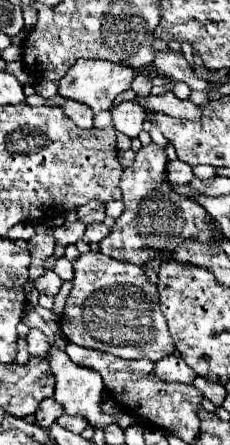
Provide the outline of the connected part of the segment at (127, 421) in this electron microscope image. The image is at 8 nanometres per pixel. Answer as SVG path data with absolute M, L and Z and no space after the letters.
M50 347L50 357L48 357L48 361L50 361L52 373L54 373L54 377L56 377L54 399L64 407L66 413L70 413L70 415L84 415L91 426L101 429L104 429L112 423L116 423L122 429L126 429L135 422L134 417L122 411L116 416L104 414L100 411L104 383L102 383L102 377L100 377L96 371L90 371L90 369L86 369L86 367L80 367L80 365L76 365L76 363L72 363L72 361L66 357L66 353L60 351L58 347Z

